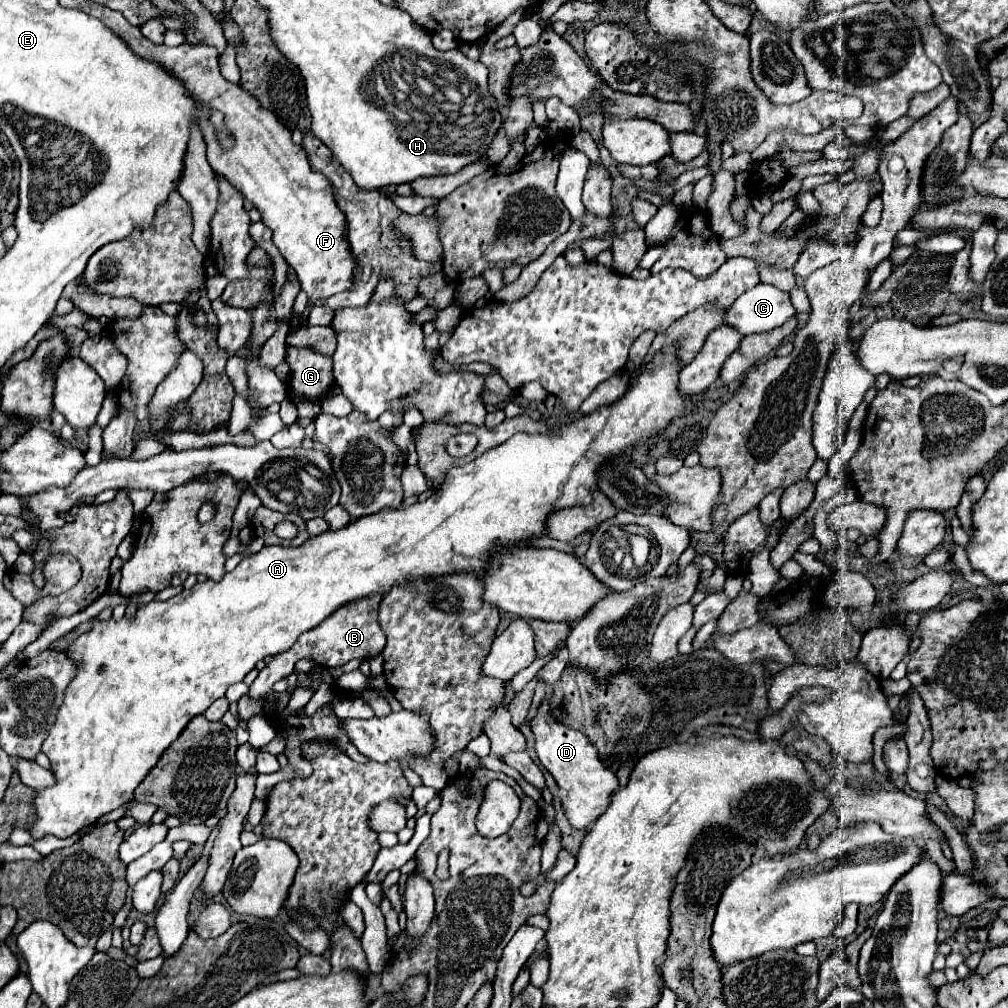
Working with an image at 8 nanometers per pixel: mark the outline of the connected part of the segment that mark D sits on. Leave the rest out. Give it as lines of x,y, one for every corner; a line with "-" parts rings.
548,704
538,706
538,714
532,718
530,728
536,736
536,754
542,766
554,776
558,786
568,792
562,796
562,804
566,808
570,824
574,828
588,828
608,808
608,796
618,786
616,776
608,768
604,768
604,764
600,764
596,748
586,740
582,732
576,732
566,724
552,720

